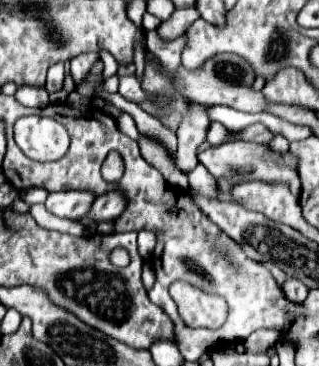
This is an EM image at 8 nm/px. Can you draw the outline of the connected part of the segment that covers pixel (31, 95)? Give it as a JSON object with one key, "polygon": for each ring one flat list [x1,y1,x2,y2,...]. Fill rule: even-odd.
{"polygon":[[22,86,16,94,16,100,23,106,41,108,49,105,49,93,45,87]]}

